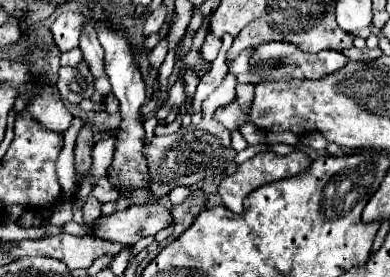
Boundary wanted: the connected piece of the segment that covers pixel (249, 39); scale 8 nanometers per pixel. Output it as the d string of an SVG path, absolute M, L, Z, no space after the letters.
M263 19L251 21L247 27L241 29L239 37L235 37L231 49L227 51L227 61L233 61L247 47L255 47L255 45L269 43L269 41L281 41L281 37Z

